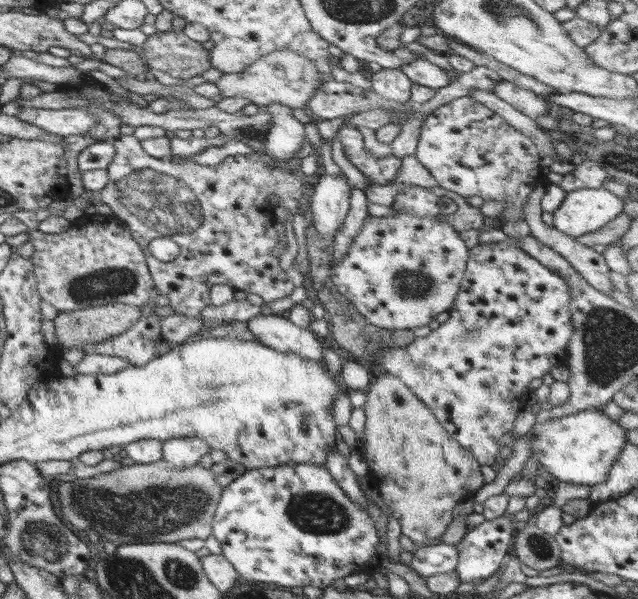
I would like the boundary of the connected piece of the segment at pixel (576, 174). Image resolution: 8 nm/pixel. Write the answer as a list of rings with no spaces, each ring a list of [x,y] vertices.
[[[587,160],[575,165],[569,174],[563,175],[563,180],[559,182],[558,186],[565,193],[581,188],[602,189],[603,182],[608,179],[608,175],[599,166],[599,162]]]

